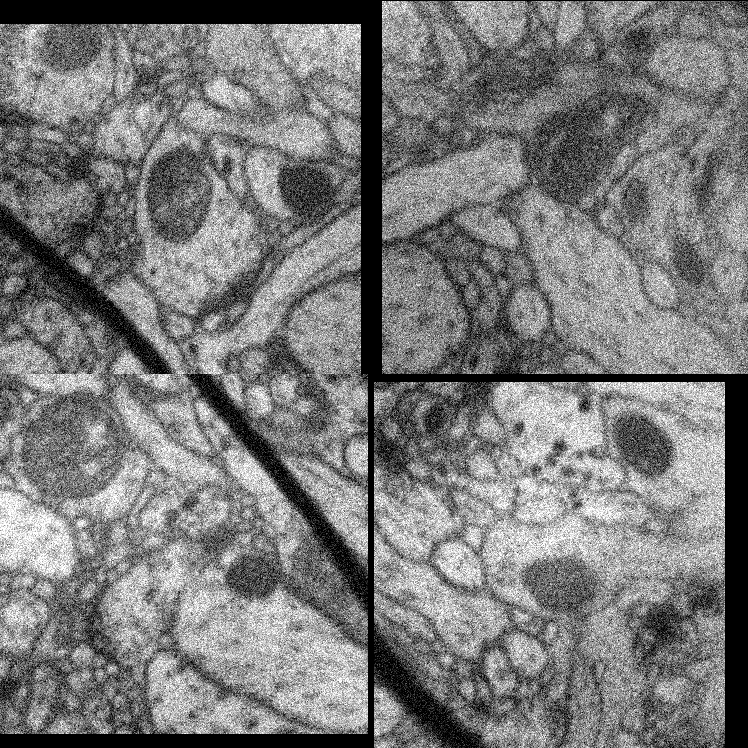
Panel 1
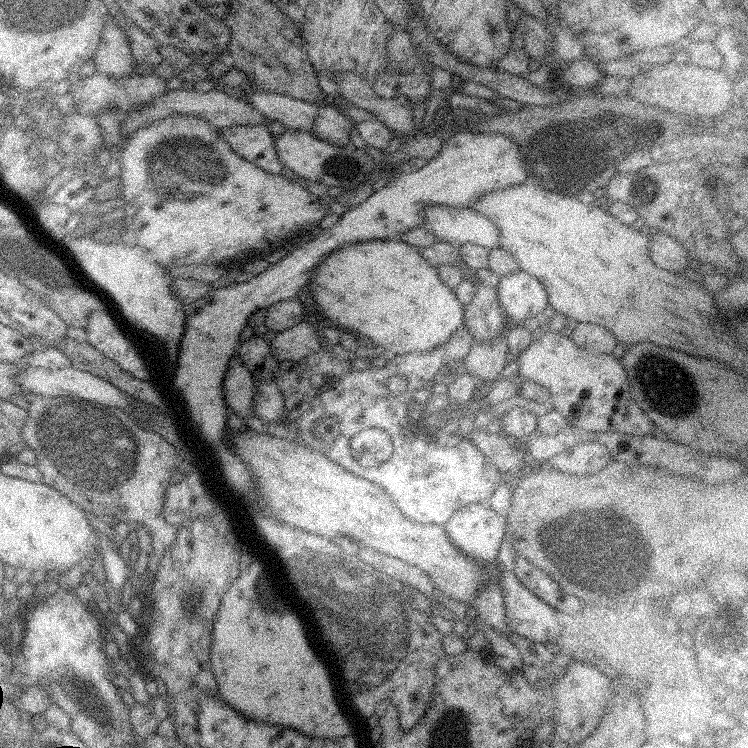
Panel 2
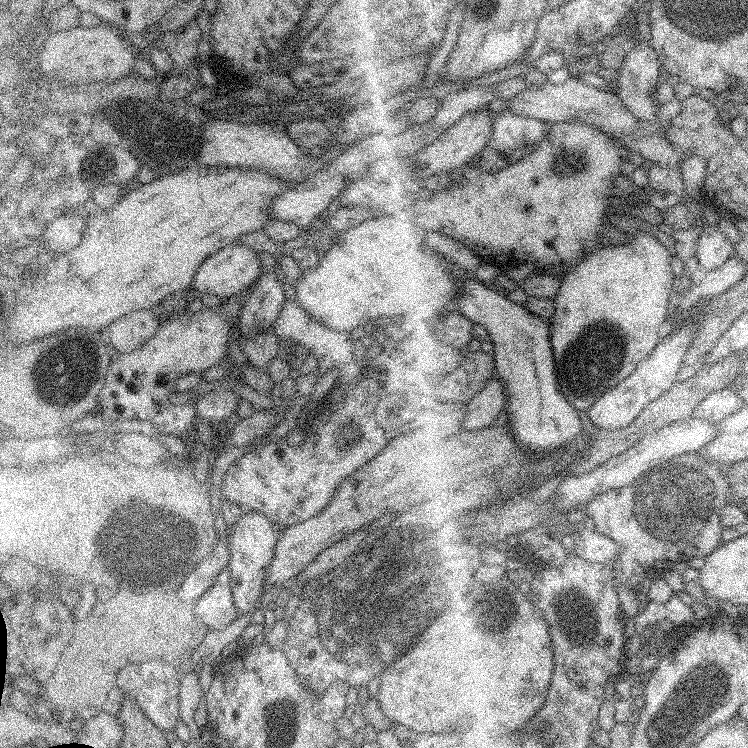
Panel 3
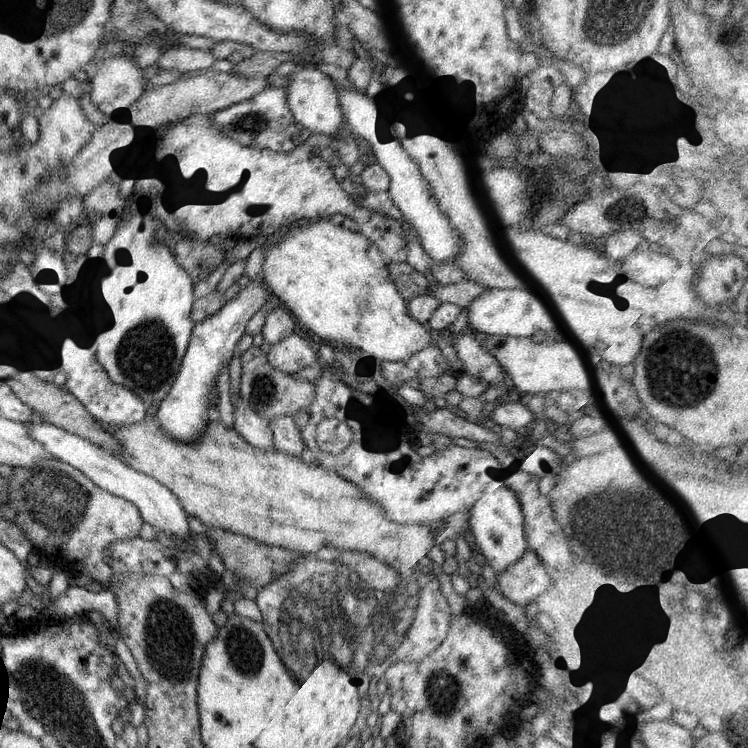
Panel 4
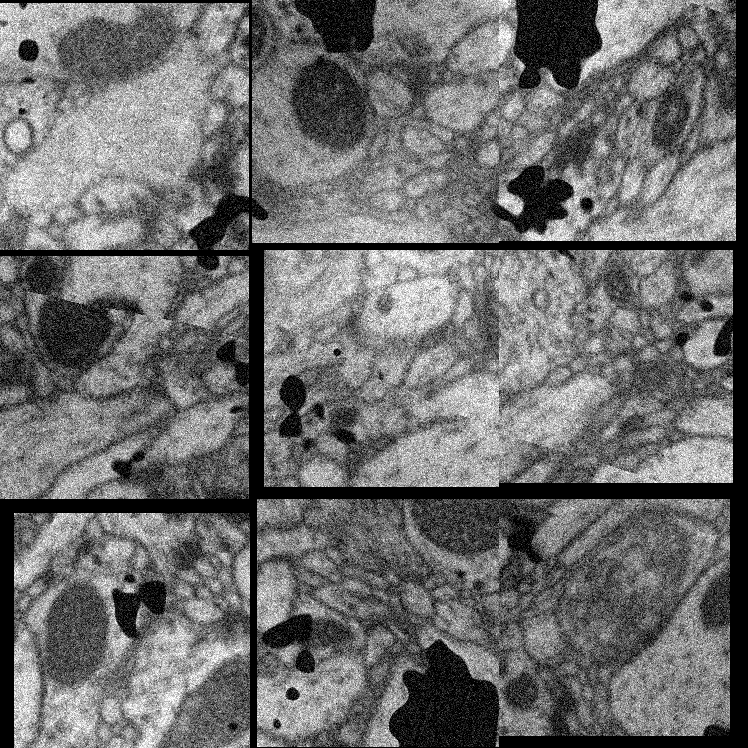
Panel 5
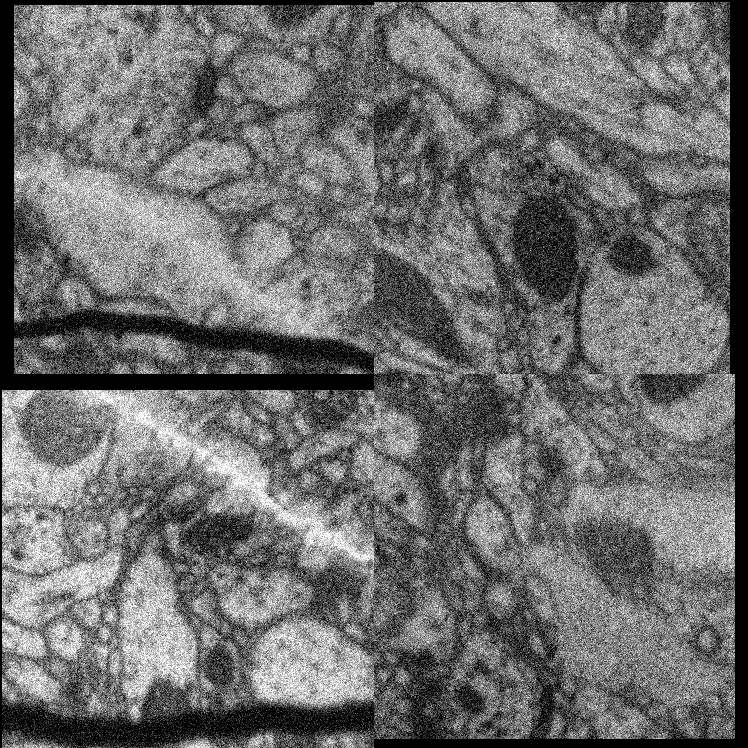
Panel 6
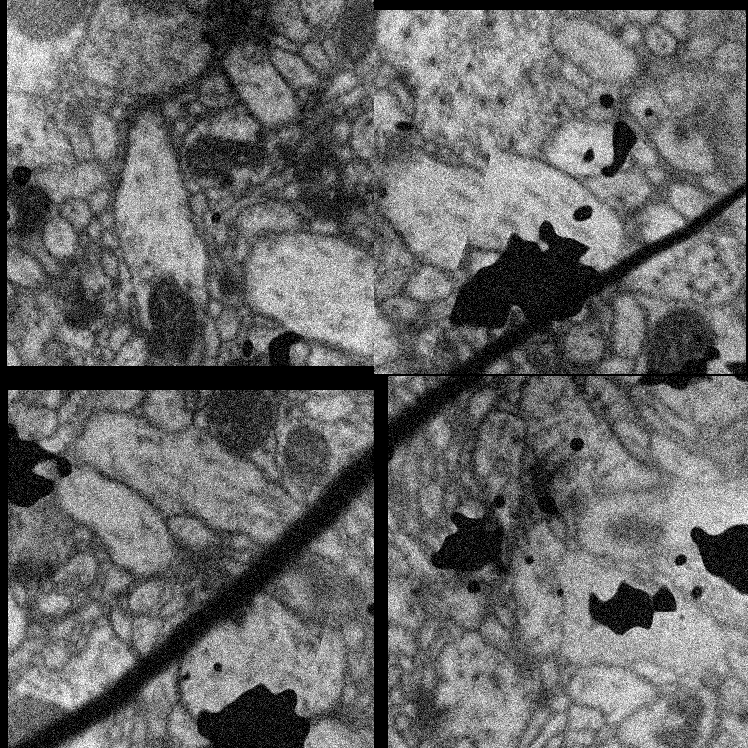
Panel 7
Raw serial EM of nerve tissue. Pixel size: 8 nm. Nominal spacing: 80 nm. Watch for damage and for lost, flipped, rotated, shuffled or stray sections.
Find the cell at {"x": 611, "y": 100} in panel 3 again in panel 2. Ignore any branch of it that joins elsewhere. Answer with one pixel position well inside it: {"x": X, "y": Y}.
{"x": 219, "y": 110}

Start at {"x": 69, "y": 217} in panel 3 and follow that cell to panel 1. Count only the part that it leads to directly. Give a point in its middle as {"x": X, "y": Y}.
{"x": 659, "y": 289}

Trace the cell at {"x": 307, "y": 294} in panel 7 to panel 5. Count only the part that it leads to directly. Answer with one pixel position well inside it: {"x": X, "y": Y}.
{"x": 626, "y": 6}

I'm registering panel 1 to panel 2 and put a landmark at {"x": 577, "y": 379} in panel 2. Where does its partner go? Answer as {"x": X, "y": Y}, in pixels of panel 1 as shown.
{"x": 539, "y": 425}

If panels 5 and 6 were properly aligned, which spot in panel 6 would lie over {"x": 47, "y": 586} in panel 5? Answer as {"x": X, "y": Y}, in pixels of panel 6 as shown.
{"x": 574, "y": 203}

